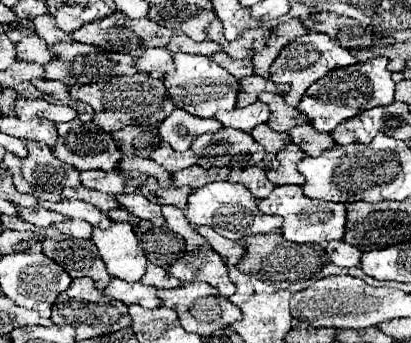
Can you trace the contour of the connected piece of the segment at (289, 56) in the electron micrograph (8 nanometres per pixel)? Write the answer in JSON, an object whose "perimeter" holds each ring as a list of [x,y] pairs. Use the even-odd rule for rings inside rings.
{"perimeter":[[[307,32],[305,36],[299,36],[297,40],[291,40],[279,54],[277,60],[273,62],[273,68],[269,68],[269,80],[275,84],[289,84],[291,90],[283,94],[287,106],[297,106],[301,96],[305,94],[305,90],[319,80],[321,76],[325,76],[327,72],[335,70],[335,68],[343,68],[343,66],[351,66],[357,64],[357,60],[349,54],[349,50],[341,48],[335,40],[331,40],[327,34],[319,34],[319,32]]]}

